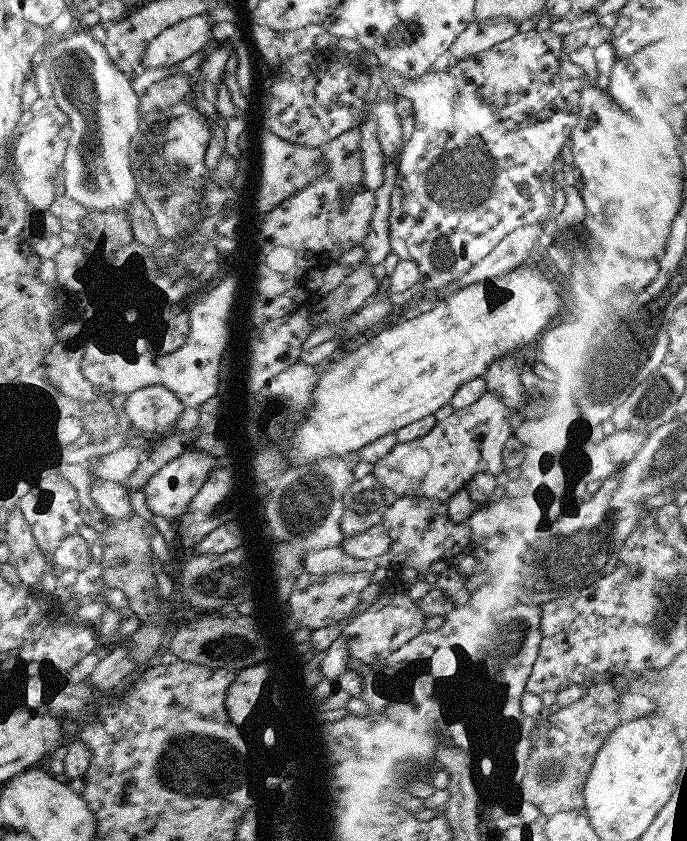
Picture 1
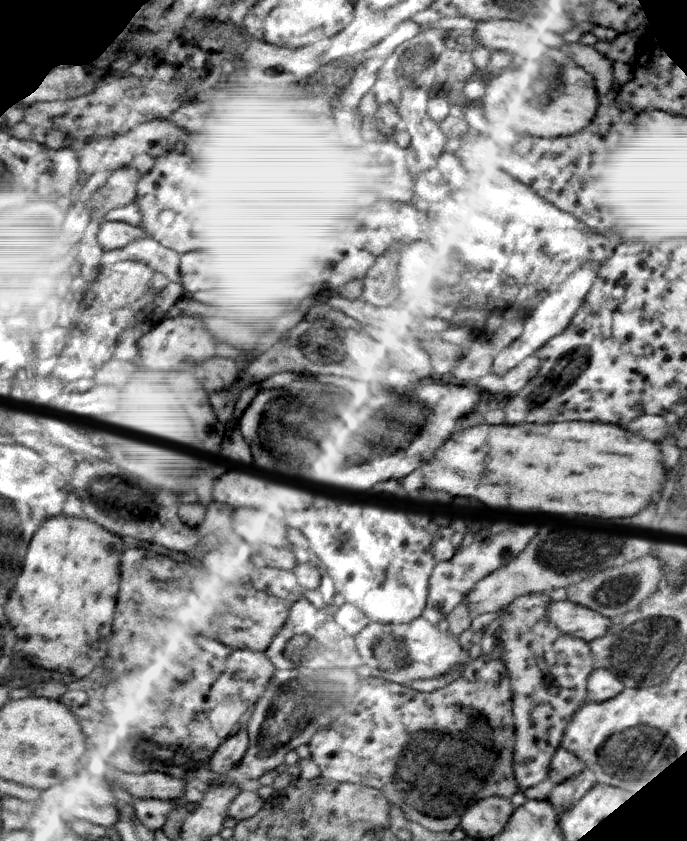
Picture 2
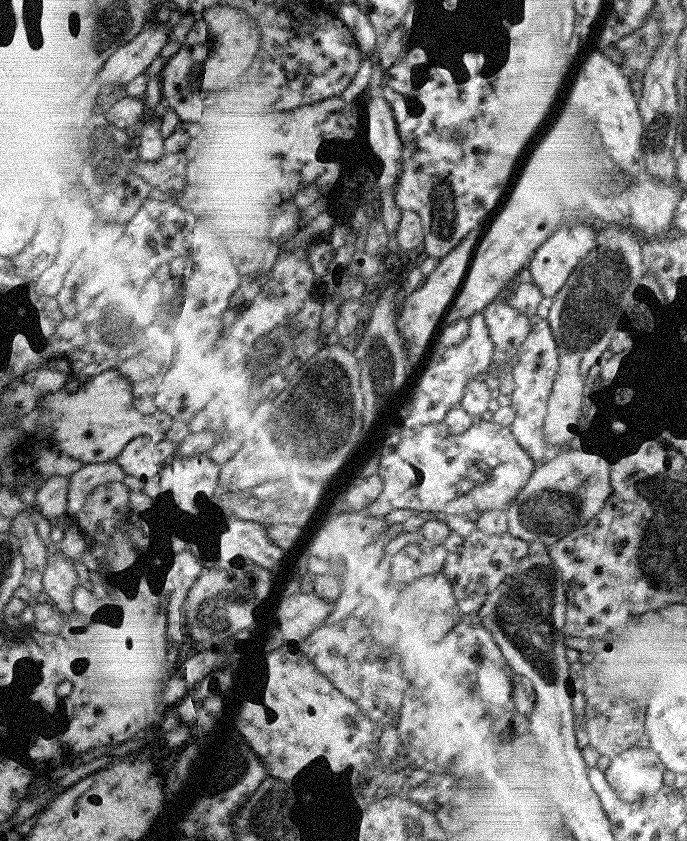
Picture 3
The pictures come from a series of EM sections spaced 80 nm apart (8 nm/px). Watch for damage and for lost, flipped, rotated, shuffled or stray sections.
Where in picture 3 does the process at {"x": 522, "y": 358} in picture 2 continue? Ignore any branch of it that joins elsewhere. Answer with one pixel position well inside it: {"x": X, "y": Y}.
{"x": 386, "y": 148}

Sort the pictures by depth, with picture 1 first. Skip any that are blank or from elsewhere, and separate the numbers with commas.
1, 3, 2

